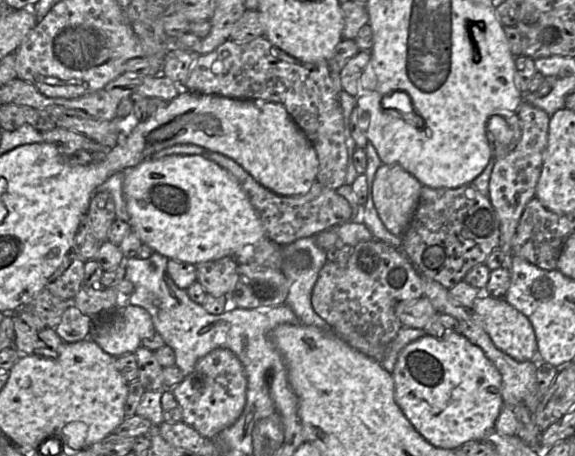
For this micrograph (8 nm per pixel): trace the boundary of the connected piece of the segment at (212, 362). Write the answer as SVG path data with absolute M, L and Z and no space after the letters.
M218 348L201 358L194 370L172 389L182 411L182 421L202 436L214 440L224 429L233 425L243 412L246 404L247 377L238 357L229 349Z

